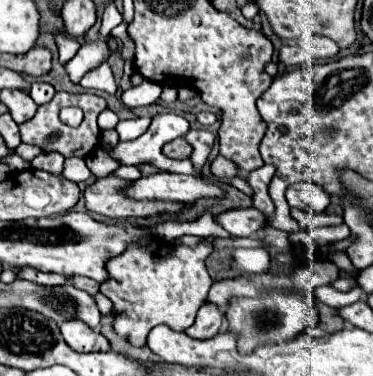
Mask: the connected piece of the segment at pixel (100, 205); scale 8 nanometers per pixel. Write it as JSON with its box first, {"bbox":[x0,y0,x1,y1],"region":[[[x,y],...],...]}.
{"bbox":[85,177,181,217],"region":[[[105,177],[91,183],[85,191],[85,203],[89,211],[107,215],[107,217],[149,217],[163,211],[177,213],[181,203],[171,201],[135,201],[119,195],[119,189],[125,187],[129,181],[117,177]]]}

